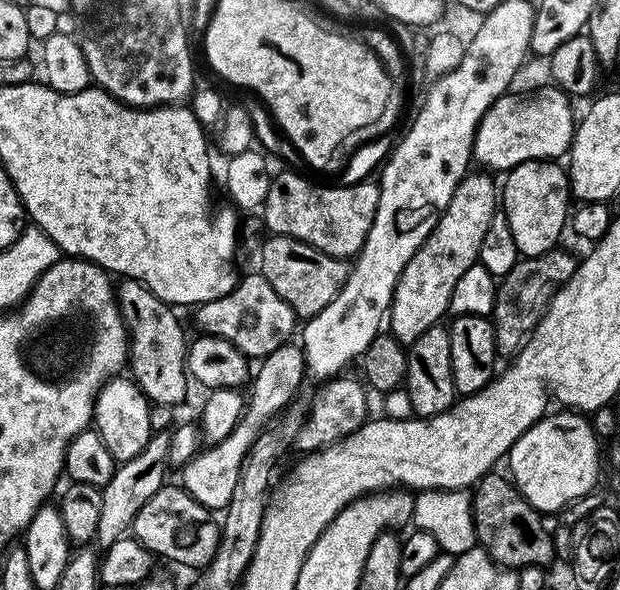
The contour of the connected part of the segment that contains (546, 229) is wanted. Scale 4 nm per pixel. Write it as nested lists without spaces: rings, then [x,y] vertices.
[[[536,160],[515,166],[506,171],[504,182],[501,182],[501,212],[509,220],[509,228],[513,231],[513,240],[517,243],[520,255],[524,258],[541,256],[545,252],[556,249],[560,245],[559,237],[569,226],[569,206],[572,201],[571,184],[567,171],[555,160]]]

